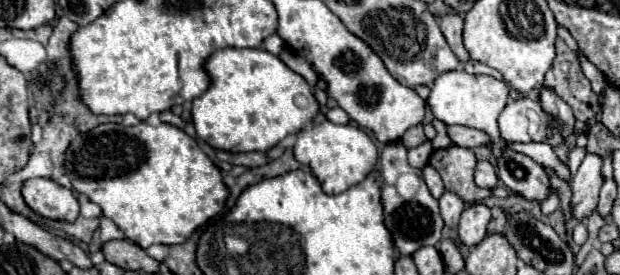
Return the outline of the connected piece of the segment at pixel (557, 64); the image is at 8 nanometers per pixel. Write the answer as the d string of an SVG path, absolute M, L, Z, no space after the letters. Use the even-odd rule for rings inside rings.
M556 39L556 59L546 73L544 85L554 87L558 95L572 107L574 117L582 123L594 121L600 113L600 95L590 87L590 81L584 77L578 57L568 49L564 39Z

